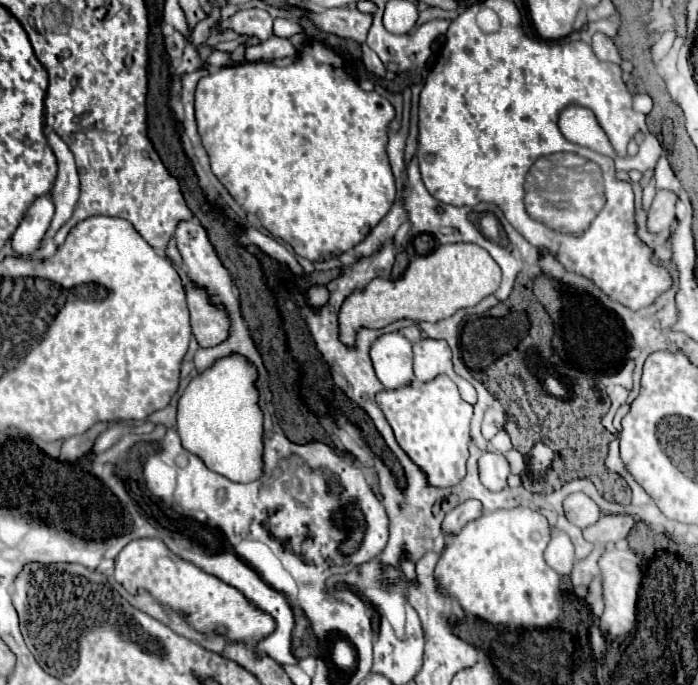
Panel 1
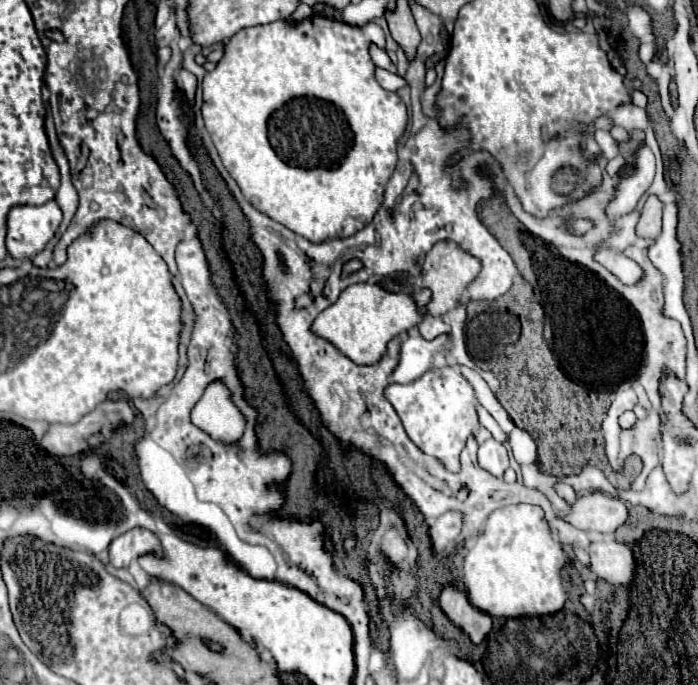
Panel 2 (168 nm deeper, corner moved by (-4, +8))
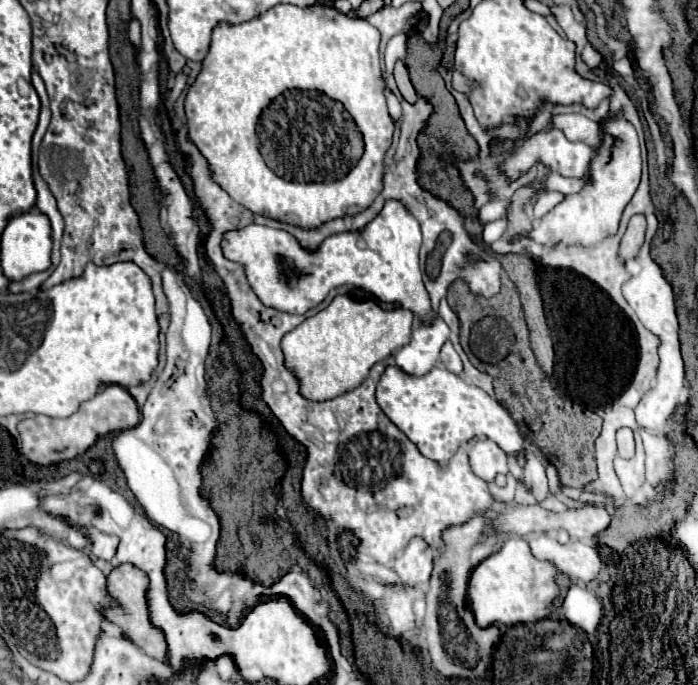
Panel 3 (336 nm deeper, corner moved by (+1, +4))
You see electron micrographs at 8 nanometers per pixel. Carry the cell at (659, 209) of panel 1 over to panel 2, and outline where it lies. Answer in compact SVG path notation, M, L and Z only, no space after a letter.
M650 195L644 203L636 233L644 239L656 239L660 229L662 229L662 201L656 195Z

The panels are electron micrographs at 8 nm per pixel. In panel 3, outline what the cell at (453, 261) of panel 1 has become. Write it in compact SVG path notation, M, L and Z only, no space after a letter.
M337 295L323 311L289 331L281 339L283 363L299 381L301 395L321 403L359 387L375 363L409 341L411 313L402 310L383 311L375 301L353 301L347 295Z

